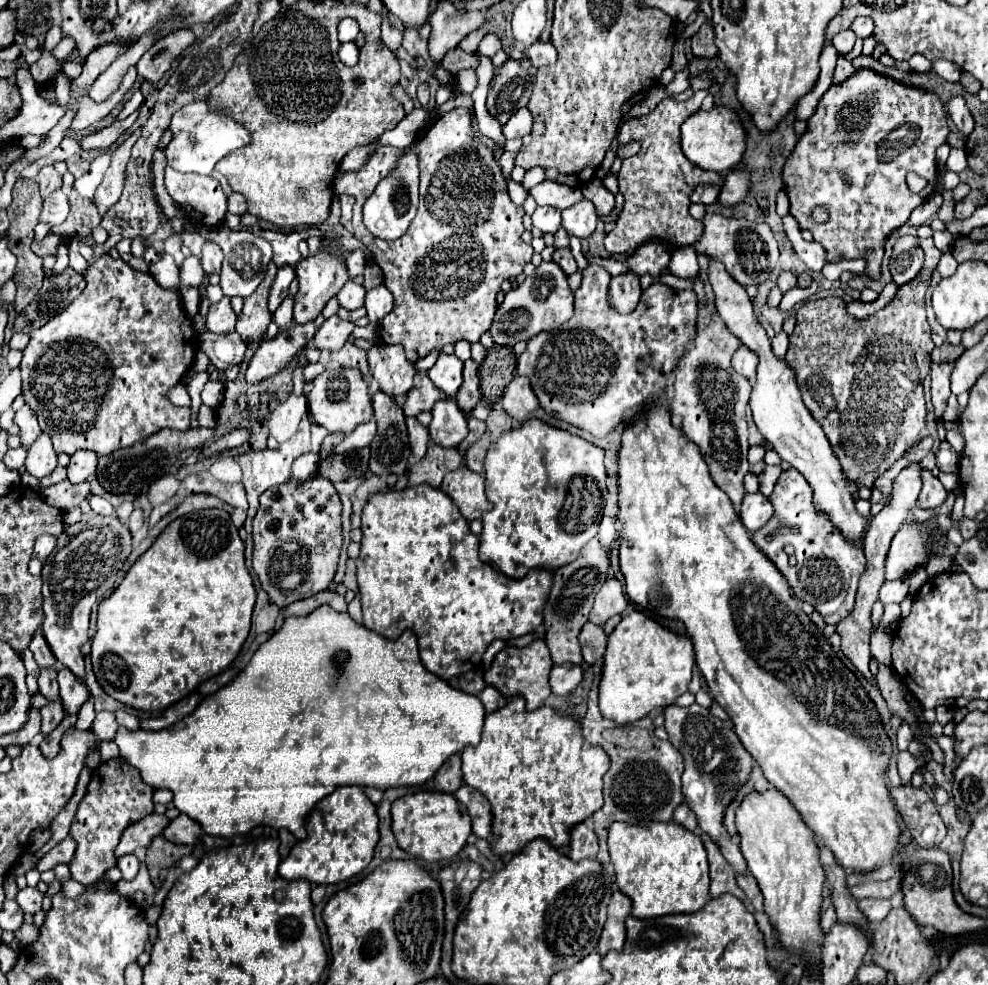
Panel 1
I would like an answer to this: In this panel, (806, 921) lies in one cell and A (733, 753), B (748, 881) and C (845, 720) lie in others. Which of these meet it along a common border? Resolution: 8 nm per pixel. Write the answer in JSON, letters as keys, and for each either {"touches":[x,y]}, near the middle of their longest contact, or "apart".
{"A":{"touches":[743,856]},"B":{"touches":[759,888]},"C":{"touches":[798,813]}}

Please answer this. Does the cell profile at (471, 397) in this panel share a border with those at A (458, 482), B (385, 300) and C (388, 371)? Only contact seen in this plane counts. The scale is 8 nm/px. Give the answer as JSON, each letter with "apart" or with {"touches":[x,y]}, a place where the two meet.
{"A":"apart","B":"apart","C":"apart"}

